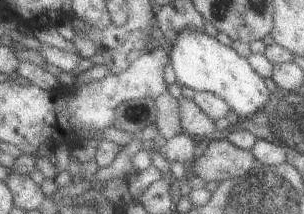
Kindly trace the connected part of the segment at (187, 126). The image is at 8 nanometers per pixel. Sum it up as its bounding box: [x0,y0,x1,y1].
[177,95,216,141]

